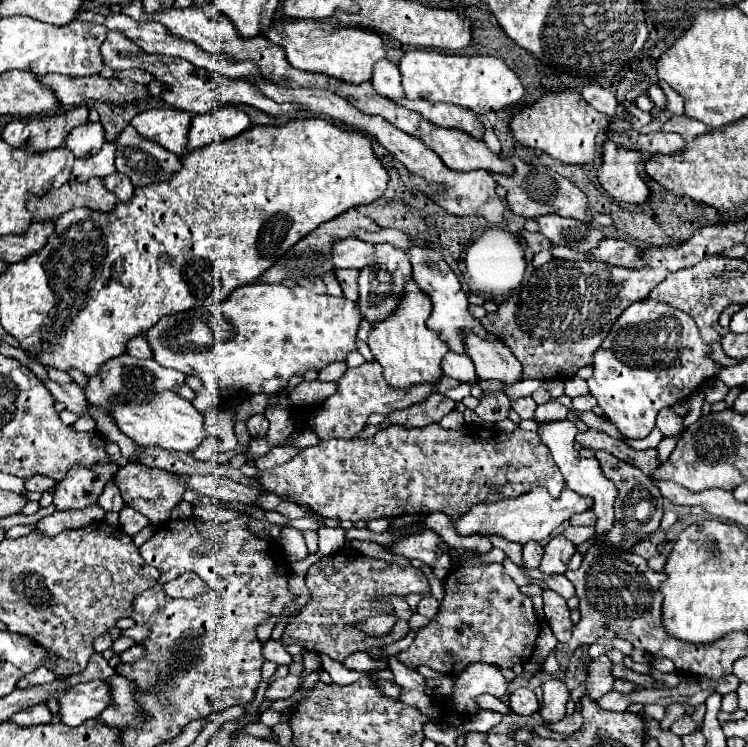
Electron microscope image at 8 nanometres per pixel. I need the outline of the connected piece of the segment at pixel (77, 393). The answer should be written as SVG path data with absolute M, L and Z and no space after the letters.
M49 381L49 383L45 383L45 387L51 391L51 395L55 397L55 401L61 401L61 403L67 405L65 409L77 413L79 417L89 417L89 411L87 411L89 401L85 397L85 391L77 383L59 385L55 381Z

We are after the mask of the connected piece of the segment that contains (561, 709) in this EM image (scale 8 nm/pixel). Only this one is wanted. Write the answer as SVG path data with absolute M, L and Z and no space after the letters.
M551 677L547 679L543 685L543 705L539 709L539 713L543 715L545 721L559 721L563 719L563 713L565 713L565 703L569 699L569 689L567 685L557 679L557 677Z

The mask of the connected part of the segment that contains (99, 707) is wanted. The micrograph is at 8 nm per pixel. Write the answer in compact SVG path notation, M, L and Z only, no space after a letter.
M105 679L79 683L73 687L73 691L69 691L69 695L65 695L65 699L59 699L59 705L61 705L61 721L69 727L79 727L87 719L99 717L101 711L111 705L111 685Z

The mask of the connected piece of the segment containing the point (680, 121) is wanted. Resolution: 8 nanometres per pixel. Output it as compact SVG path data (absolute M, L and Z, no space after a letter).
M681 115L681 117L673 117L669 123L665 123L665 131L673 131L673 133L683 135L685 139L693 139L697 135L707 133L709 127L703 125L703 123L699 123L699 121L689 119L687 115Z

